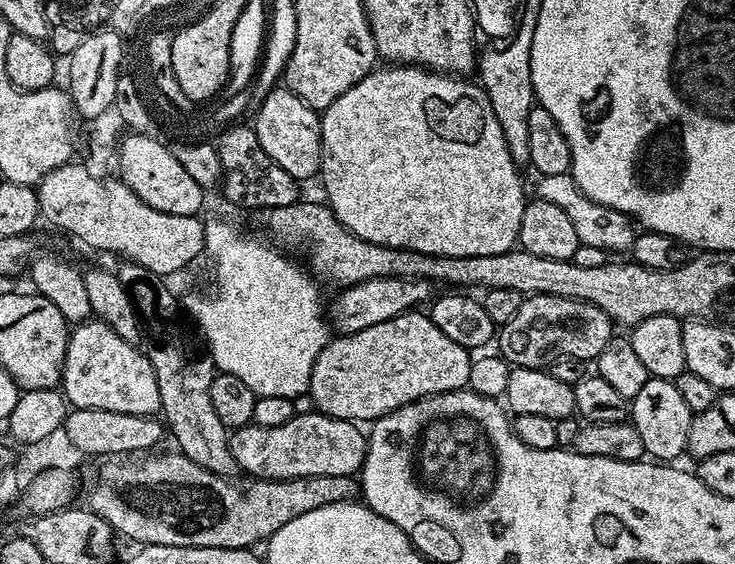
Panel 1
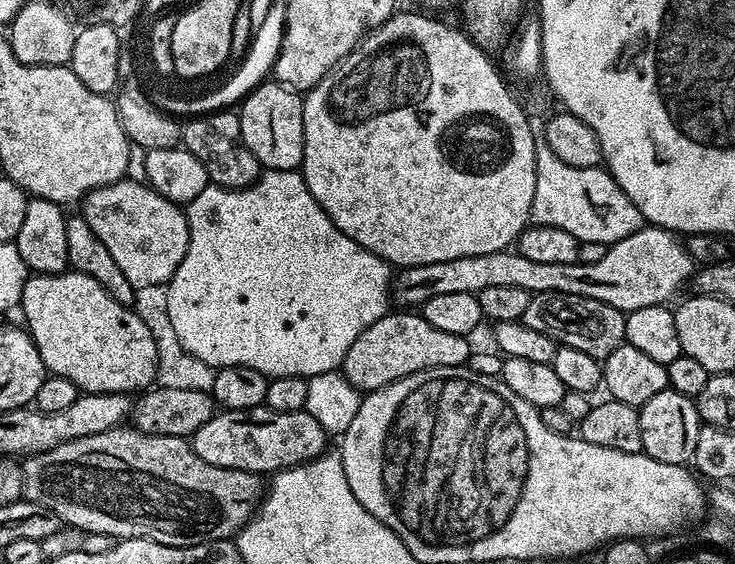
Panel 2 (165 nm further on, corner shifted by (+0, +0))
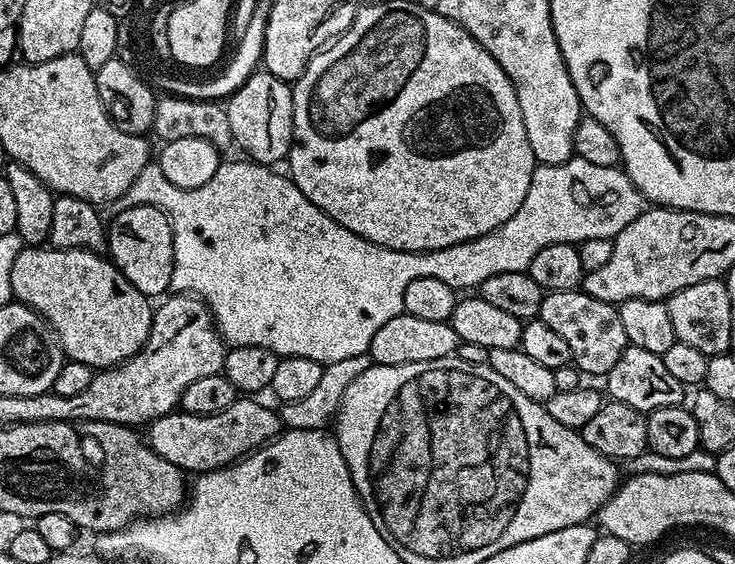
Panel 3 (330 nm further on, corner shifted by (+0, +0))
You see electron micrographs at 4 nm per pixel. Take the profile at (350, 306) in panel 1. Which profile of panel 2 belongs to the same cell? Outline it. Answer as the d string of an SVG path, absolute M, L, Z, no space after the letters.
M645 226L630 234L630 238L609 244L606 255L599 262L543 264L522 258L518 251L505 250L406 268L393 279L390 300L401 309L412 310L437 294L470 294L487 290L490 286L522 286L522 290L533 294L561 292L594 298L627 314L642 310L642 306L667 305L668 299L683 284L687 285L691 281L697 268L696 261L688 253L687 243L677 233L667 232L665 228Z

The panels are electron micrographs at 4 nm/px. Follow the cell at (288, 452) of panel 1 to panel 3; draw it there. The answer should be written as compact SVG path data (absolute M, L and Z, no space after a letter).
M237 398L234 406L222 410L222 414L195 416L183 410L166 414L153 420L146 428L146 439L154 454L174 462L184 473L203 474L227 469L229 464L243 461L258 448L263 448L282 432L282 423L275 411L271 412L256 398Z

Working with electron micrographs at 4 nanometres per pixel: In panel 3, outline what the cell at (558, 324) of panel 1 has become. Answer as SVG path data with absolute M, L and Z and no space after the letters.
M582 290L547 293L538 319L564 339L570 346L572 364L587 375L589 372L592 376L607 377L608 372L614 370L614 362L618 362L625 348L629 347L626 330L622 330L619 307L590 298L590 294Z

